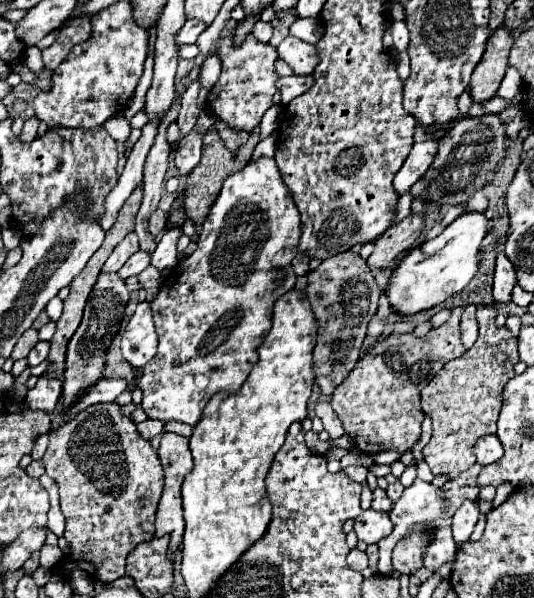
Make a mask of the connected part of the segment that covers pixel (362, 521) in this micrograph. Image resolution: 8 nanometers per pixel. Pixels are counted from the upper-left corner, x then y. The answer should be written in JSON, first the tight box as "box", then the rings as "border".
{"box":[354,508,394,544],"border":[[[372,508],[362,512],[356,518],[356,524],[354,524],[354,530],[356,530],[358,538],[364,540],[366,544],[380,542],[382,538],[386,538],[392,532],[392,528],[394,526],[392,526],[388,514],[386,512],[374,512]]]}

